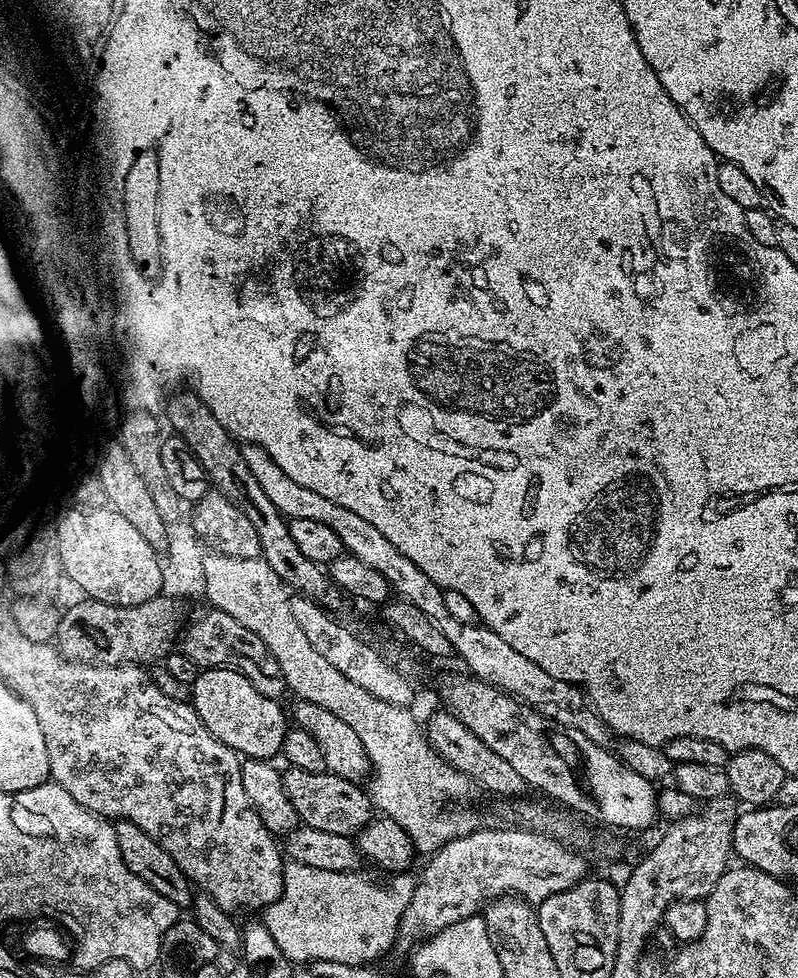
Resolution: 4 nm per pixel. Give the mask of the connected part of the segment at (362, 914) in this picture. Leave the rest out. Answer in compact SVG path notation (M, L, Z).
M293 862L284 865L284 892L270 907L263 909L262 919L274 942L288 960L304 956L304 952L324 952L324 948L340 948L340 952L360 952L364 936L384 936L384 920L388 920L388 940L396 942L400 919L412 898L413 885L396 878L389 888L371 884L356 872L335 873Z

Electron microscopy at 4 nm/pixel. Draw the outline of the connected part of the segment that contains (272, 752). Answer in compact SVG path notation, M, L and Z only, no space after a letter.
M225 668L207 669L199 675L196 684L191 685L190 692L190 703L196 709L198 718L202 718L206 730L210 730L210 734L214 734L218 742L230 746L239 752L241 757L249 760L271 761L274 758L272 756L279 757L283 753L284 739L290 731L290 720L287 715L284 717L284 712L280 709L281 701L267 696L265 692L259 692L242 674Z

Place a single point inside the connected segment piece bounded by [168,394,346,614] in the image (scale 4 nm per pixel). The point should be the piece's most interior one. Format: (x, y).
(218, 451)

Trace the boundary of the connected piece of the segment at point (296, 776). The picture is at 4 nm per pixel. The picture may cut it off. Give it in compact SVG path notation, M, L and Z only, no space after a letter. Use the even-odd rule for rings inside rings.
M289 767L287 771L282 776L286 794L290 802L294 802L294 810L300 815L303 825L352 838L373 819L373 804L368 792L359 783L343 780L327 770L307 772L301 768Z

